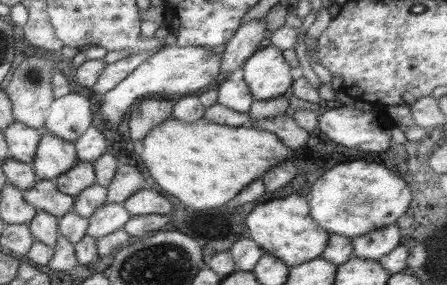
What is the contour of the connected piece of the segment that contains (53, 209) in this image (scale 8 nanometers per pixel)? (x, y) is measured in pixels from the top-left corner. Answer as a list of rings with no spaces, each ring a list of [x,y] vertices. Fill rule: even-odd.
[[[38,179],[31,189],[22,190],[22,197],[36,210],[45,211],[57,219],[71,211],[74,198],[65,193],[59,193],[54,180]]]

